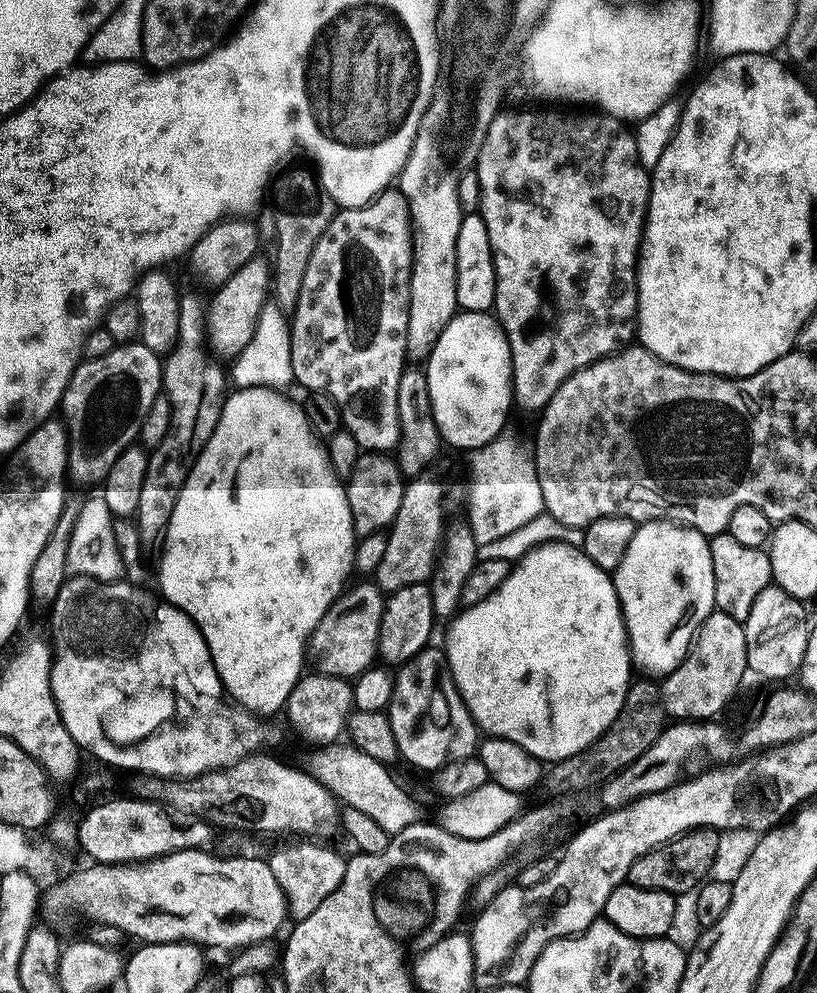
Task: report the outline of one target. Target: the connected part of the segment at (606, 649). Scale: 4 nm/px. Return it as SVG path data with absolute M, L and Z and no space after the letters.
M547 542L533 547L513 567L507 582L499 591L491 595L486 602L478 603L473 608L464 608L451 621L450 627L452 629L448 632L448 644L446 643L446 663L477 729L488 736L501 736L504 740L522 746L522 750L526 750L541 762L565 760L578 754L583 748L589 748L612 725L624 708L628 685L634 679L634 661L628 647L628 632L624 629L624 614L620 610L620 600L616 597L613 577L603 568L590 562L579 547L561 542Z

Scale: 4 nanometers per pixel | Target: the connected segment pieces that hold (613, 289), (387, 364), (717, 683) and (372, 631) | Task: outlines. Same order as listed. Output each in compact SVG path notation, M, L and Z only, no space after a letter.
M501 110L494 118L489 128L489 134L485 138L483 148L480 152L480 158L475 164L474 171L480 175L480 206L479 215L484 217L486 230L490 238L492 247L492 262L496 271L496 302L494 305L494 316L501 328L504 330L504 336L508 340L508 345L512 351L512 395L515 403L521 404L524 408L529 408L533 414L539 413L554 398L554 394L560 386L564 384L576 372L583 371L589 365L611 357L619 353L621 349L629 343L628 340L634 336L634 321L638 316L638 257L640 255L640 242L644 235L644 222L648 214L648 193L650 191L650 174L647 169L639 162L638 150L635 146L636 137L630 131L629 125L623 120L615 120L614 117L605 114L597 114L592 110L576 110L580 112L508 112Z
M385 190L371 203L361 208L340 208L333 215L324 233L318 238L310 254L310 266L306 266L306 278L302 278L302 294L290 316L292 333L292 374L295 383L309 388L309 393L323 394L340 410L343 431L356 443L357 449L368 454L388 454L400 442L400 419L398 418L398 382L402 378L408 356L408 273L411 271L411 229L407 203L399 191Z
M714 610L700 624L693 646L684 657L683 663L667 673L661 683L665 715L682 722L713 719L731 700L743 676L747 675L747 669L748 651L743 623L730 618L725 612Z
M375 583L360 584L352 593L347 593L348 602L337 602L328 609L318 622L310 637L310 652L316 655L316 664L325 676L355 678L373 667L378 660L380 627L384 618L386 596Z

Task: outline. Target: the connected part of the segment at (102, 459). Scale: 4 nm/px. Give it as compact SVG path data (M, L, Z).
M148 366L148 374L138 382L120 372L120 378L106 376L100 384L92 388L82 408L82 422L78 432L68 433L68 476L76 484L90 484L94 480L102 482L108 476L110 466L137 443L140 427L146 418L146 410L162 388L162 370Z

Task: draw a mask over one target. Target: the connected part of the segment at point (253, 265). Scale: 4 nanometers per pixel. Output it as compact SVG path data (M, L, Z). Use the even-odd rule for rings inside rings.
M255 256L247 260L226 283L222 284L206 316L206 332L211 345L218 348L233 348L240 351L249 344L256 329L257 318L267 303L270 294L270 266L267 259Z

